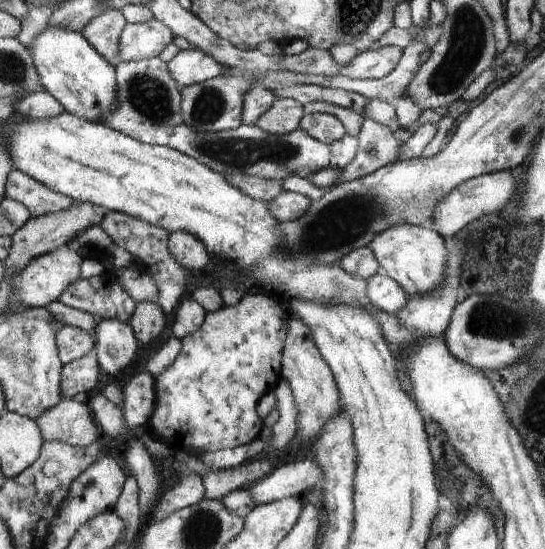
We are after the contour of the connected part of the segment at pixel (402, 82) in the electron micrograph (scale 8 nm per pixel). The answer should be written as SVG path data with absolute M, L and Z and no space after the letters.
M414 42L411 47L404 48L396 67L387 73L385 78L377 80L355 80L338 74L335 76L318 76L307 79L307 84L356 92L367 98L378 98L394 104L403 96L405 87L411 82L418 69L419 55L424 51L424 44Z

